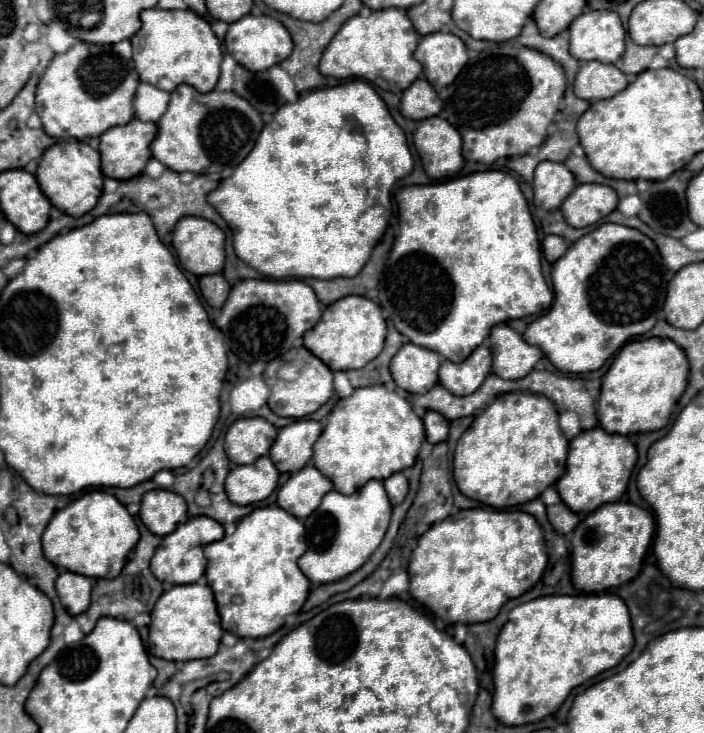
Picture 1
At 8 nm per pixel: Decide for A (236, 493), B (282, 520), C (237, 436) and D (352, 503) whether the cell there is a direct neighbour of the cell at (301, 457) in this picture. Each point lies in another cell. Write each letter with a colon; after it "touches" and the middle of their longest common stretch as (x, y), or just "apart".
A: touches (273, 463)
B: apart
C: touches (273, 442)
D: apart

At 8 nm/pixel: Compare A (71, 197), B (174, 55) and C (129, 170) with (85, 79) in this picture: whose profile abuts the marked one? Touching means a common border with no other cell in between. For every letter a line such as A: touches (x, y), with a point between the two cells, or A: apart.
A: touches (73, 139)
B: touches (136, 70)
C: touches (115, 126)

